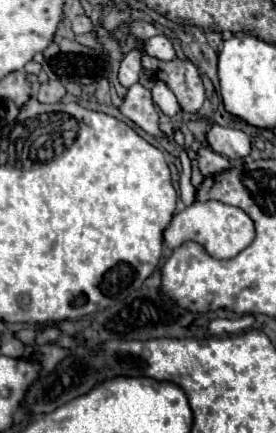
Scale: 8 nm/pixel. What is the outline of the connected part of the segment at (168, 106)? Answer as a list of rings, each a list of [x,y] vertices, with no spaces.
[[[158,81],[158,83],[152,87],[152,99],[154,99],[154,103],[162,109],[164,115],[174,117],[176,113],[180,113],[180,105],[178,105],[174,93],[168,89],[168,85],[166,85],[164,81]]]

